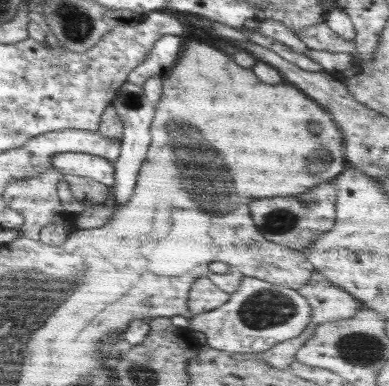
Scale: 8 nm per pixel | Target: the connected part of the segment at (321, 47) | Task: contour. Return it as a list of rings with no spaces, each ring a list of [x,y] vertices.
[[[320,22],[303,30],[293,30],[293,34],[305,43],[309,49],[328,52],[350,52],[353,56],[355,41],[345,42],[341,36],[333,32],[330,22]]]

